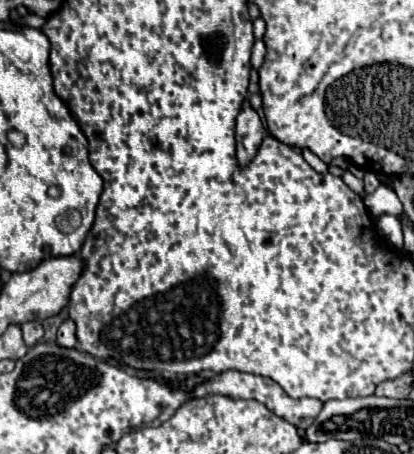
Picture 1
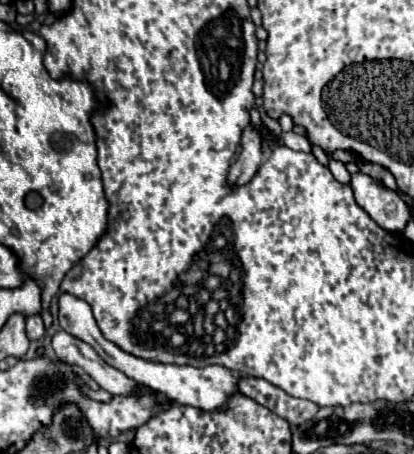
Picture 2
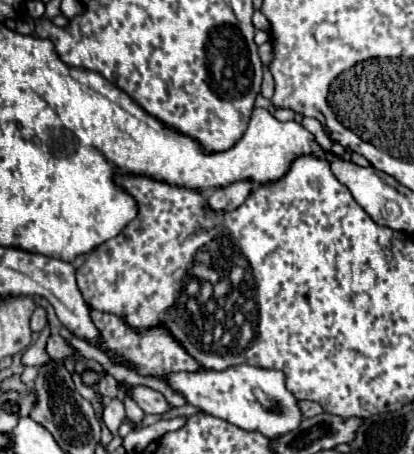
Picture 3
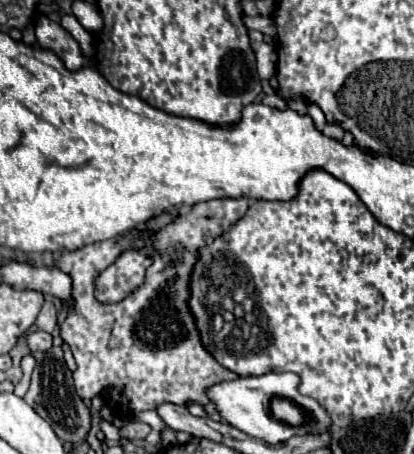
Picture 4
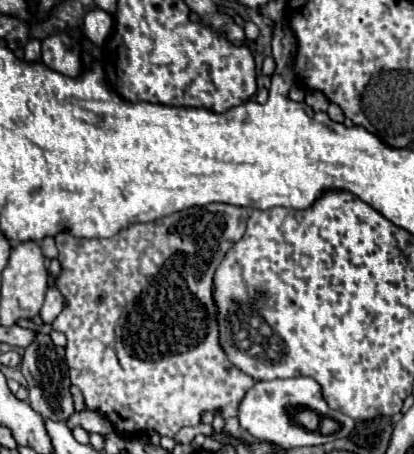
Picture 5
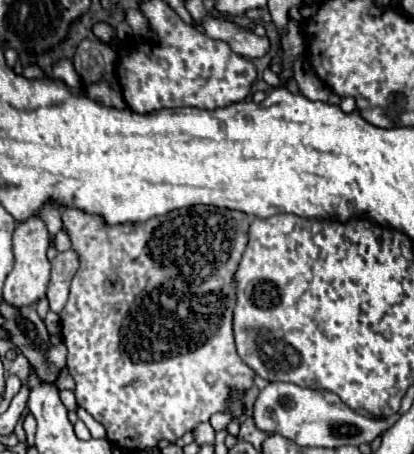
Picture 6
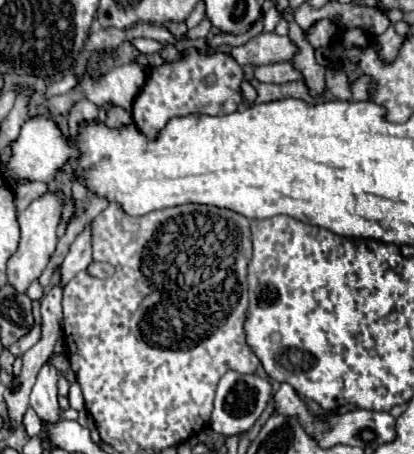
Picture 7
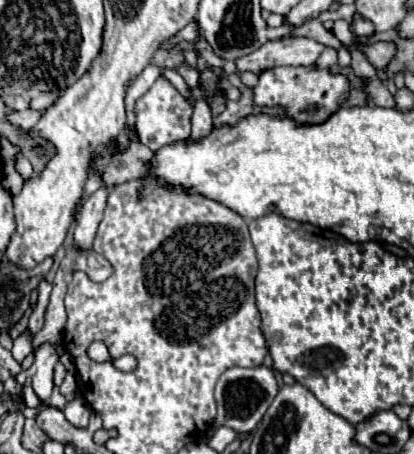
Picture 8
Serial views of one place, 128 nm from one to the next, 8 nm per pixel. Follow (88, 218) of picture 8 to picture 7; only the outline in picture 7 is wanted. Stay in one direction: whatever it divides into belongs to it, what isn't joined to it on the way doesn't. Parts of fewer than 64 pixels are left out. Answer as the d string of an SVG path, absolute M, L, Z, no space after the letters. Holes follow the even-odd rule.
M88 222L84 232L76 236L76 240L70 244L70 250L60 266L62 270L60 284L64 286L66 282L70 282L78 272L86 270L90 262L92 262L92 222Z

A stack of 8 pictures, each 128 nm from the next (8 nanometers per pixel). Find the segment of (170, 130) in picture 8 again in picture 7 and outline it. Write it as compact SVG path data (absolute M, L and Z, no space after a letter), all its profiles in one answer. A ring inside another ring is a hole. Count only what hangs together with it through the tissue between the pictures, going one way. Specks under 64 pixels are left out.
M188 50L180 62L164 64L160 68L150 68L146 86L136 96L132 106L134 124L154 140L172 120L172 116L188 116L188 114L208 114L208 116L224 116L228 112L236 112L242 96L240 96L242 68L230 54L214 54L204 56L198 50Z

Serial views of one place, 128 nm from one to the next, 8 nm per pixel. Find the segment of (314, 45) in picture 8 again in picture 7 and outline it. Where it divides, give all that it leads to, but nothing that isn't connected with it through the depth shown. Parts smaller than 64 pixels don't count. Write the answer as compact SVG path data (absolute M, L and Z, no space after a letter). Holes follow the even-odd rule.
M262 32L244 46L232 48L230 54L240 66L266 66L278 62L292 62L292 58L298 54L298 48L288 36L278 36L276 32Z

